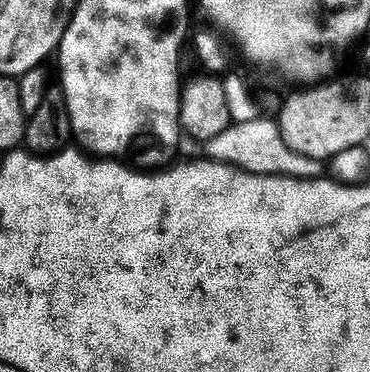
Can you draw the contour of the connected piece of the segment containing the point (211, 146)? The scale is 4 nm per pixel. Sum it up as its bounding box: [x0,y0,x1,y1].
[204,116,326,178]

